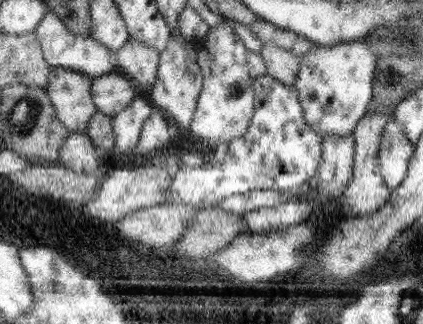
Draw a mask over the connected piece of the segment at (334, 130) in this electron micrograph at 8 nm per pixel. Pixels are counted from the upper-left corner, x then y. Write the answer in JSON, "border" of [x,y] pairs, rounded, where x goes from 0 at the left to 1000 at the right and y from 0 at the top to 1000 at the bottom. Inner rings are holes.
{"border":[[[861,127],[801,130],[778,145],[745,139],[712,182],[695,272],[704,281],[719,370],[759,423],[825,417],[870,349],[894,164]]]}

